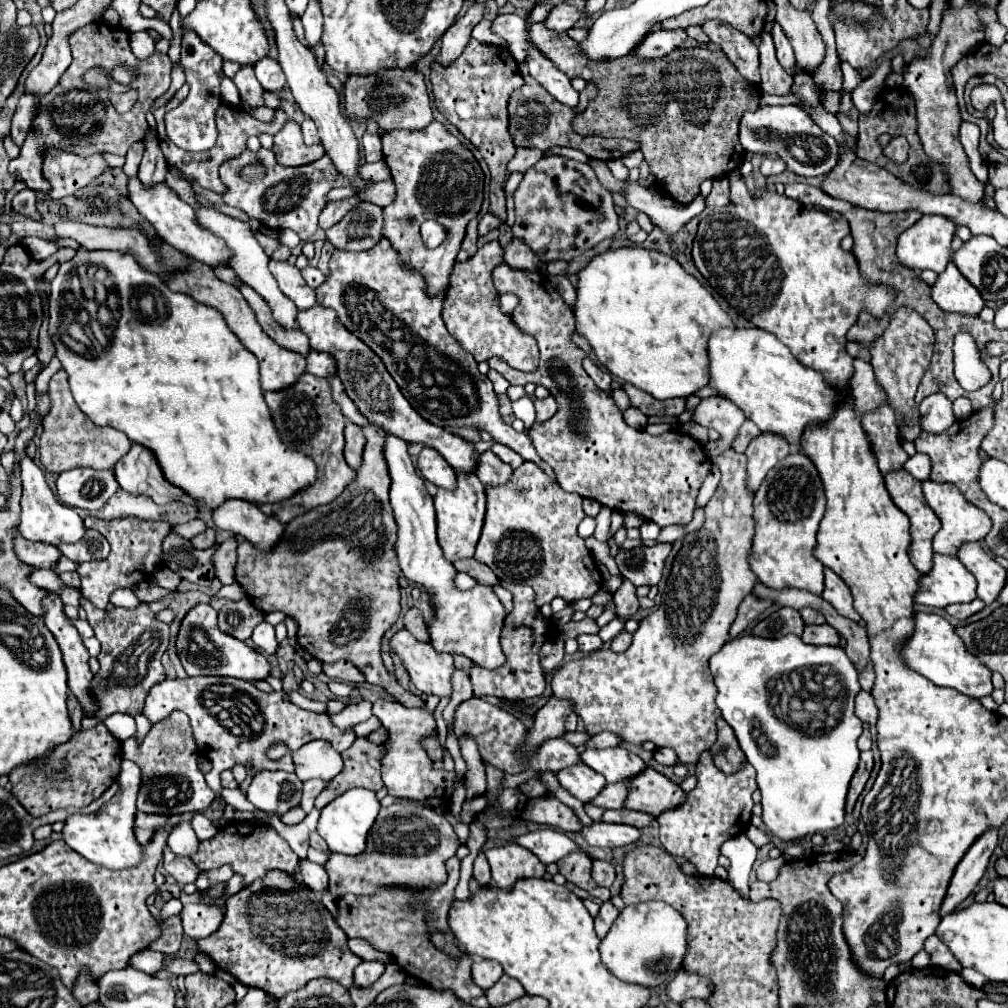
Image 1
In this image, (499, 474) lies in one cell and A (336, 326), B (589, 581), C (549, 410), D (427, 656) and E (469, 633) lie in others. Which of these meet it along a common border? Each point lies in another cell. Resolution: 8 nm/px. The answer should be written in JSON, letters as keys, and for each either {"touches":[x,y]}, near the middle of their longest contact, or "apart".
{"A":{"touches":[476,463]},"B":{"touches":[504,483]},"C":"apart","D":"apart","E":"apart"}

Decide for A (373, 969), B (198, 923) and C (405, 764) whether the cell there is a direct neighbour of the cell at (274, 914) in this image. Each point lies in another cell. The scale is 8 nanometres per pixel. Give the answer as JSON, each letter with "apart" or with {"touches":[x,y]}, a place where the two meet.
{"A":{"touches":[353,972]},"B":{"touches":[213,932]},"C":"apart"}

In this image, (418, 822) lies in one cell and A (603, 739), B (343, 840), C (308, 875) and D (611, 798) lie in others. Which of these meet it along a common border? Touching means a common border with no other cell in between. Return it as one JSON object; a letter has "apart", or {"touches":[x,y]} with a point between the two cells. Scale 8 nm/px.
{"A":"apart","B":{"touches":[366,840]},"C":{"touches":[327,875]},"D":"apart"}

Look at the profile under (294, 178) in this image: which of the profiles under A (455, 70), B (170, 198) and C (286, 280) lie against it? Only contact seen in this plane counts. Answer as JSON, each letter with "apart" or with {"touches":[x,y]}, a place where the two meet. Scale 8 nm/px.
{"A":"apart","B":"apart","C":"apart"}

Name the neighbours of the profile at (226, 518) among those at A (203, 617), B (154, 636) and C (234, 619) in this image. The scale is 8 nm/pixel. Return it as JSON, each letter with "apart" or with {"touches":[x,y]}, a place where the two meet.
{"A":"apart","B":"apart","C":"apart"}

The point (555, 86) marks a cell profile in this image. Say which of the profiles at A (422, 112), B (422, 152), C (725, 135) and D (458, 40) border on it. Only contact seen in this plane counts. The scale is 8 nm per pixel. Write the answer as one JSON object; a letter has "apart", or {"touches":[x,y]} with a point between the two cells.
{"A":"apart","B":"apart","C":{"touches":[552,62]},"D":"apart"}

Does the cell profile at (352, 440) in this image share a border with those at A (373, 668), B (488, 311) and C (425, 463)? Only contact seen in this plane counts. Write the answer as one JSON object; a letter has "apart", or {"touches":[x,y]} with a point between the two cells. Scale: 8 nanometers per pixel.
{"A":{"touches":[364,448]},"B":"apart","C":"apart"}

